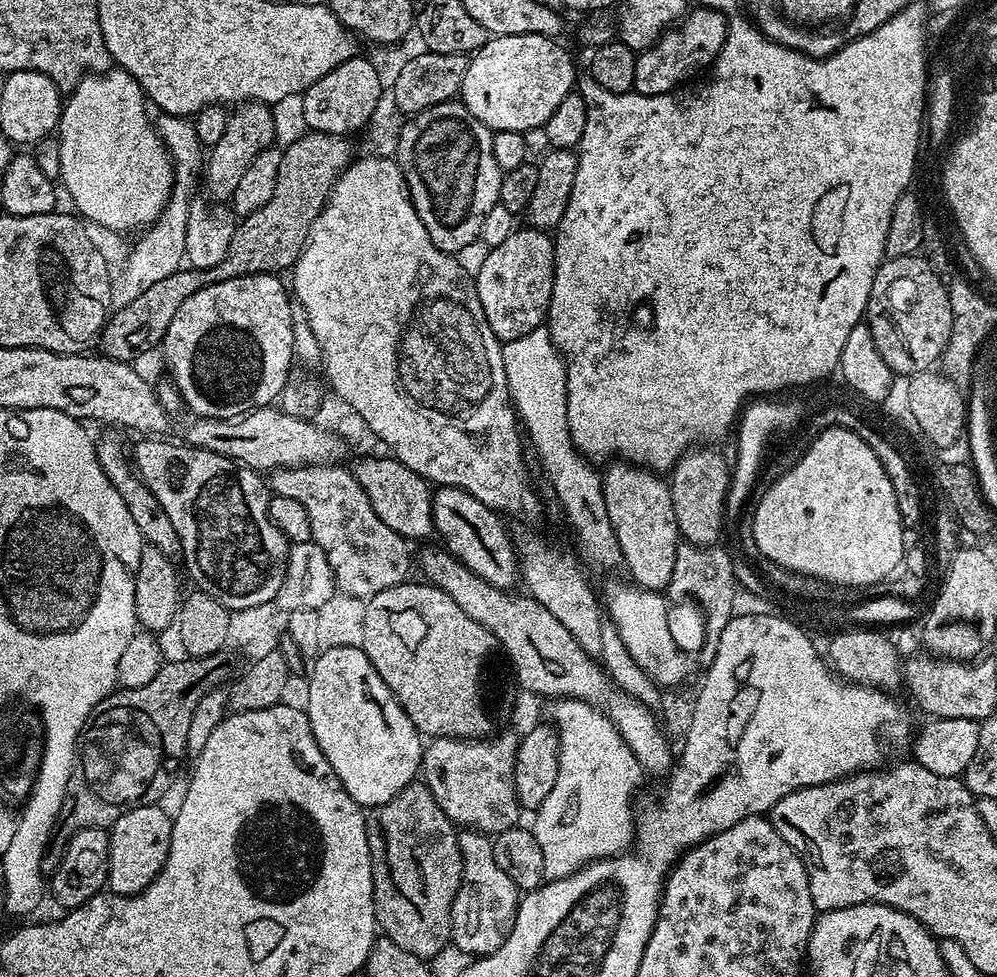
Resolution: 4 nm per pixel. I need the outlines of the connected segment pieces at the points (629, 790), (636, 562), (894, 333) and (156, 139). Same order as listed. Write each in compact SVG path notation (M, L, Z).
M556 698L551 701L552 704L548 708L547 719L553 728L556 729L558 738L560 739L560 753L558 754L558 778L554 782L554 790L550 790L550 794L546 794L546 798L542 802L542 806L535 809L536 824L531 825L532 832L538 838L538 846L542 846L542 866L544 867L545 881L561 880L567 876L573 876L579 868L585 864L591 864L593 860L603 860L606 856L614 856L625 851L624 848L633 843L634 840L634 812L632 816L632 795L636 792L636 787L640 784L640 776L642 777L642 769L640 763L634 758L634 754L630 750L630 746L626 746L626 742L622 738L622 734L618 734L618 730L614 726L614 722L610 722L610 718L606 718L606 714L602 714L594 706L590 706L581 700L571 698Z
M612 462L605 468L608 469L602 472L601 490L604 492L606 513L610 516L614 538L621 548L623 567L628 567L628 572L632 575L629 576L631 583L637 588L643 588L645 592L663 593L670 582L670 574L674 574L674 554L678 554L678 546L682 542L678 530L678 518L674 518L669 481L631 462Z
M923 255L885 259L870 290L866 323L882 362L897 377L929 371L941 359L951 338L952 314L948 285Z
M115 66L107 72L94 72L81 78L78 86L67 93L63 101L58 125L58 139L62 150L62 170L58 180L62 188L64 183L73 206L77 208L75 211L89 225L97 224L98 227L109 228L112 232L147 229L149 224L158 219L160 211L172 197L172 159L168 157L168 148L160 139L157 125L148 121L147 107L149 105L144 91L135 78Z

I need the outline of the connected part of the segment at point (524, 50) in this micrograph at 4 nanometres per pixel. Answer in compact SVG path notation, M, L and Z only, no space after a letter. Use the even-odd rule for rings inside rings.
M518 34L517 36L492 36L477 52L471 53L466 74L458 93L466 110L478 118L492 132L514 130L526 132L534 127L544 127L544 123L562 106L568 96L573 95L578 84L576 64L572 56L560 45L559 39L538 34Z

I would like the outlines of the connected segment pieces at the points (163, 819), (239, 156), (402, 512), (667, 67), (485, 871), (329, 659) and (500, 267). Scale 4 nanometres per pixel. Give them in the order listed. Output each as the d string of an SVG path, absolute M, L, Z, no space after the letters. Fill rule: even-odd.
M159 803L147 804L122 814L112 823L108 832L108 882L107 887L120 896L136 896L164 868L170 854L172 816L160 809Z
M245 102L229 115L226 134L222 134L222 138L211 145L209 152L212 153L209 156L207 153L206 163L202 168L204 184L208 187L209 194L213 196L211 197L213 201L231 201L242 174L246 174L246 169L250 167L250 162L258 158L262 149L273 147L275 140L272 139L276 136L276 120L272 117L272 112L273 109L269 105Z
M391 455L364 456L354 467L357 482L366 490L366 498L370 498L370 506L374 506L374 514L390 526L398 535L409 542L424 540L428 535L433 535L432 527L432 494L433 489L429 481L422 479L410 466Z
M696 8L675 26L667 29L652 47L639 53L634 66L633 89L638 94L653 96L677 91L691 76L711 69L722 50L728 33L728 16L716 8ZM684 80L684 81L683 81Z
M464 830L456 837L460 853L464 855L462 882L452 907L451 943L472 958L489 956L502 946L509 927L516 918L516 909L520 903L521 891L510 882L502 866L494 862L493 837L487 832Z
M324 648L311 668L306 711L314 738L350 798L365 809L379 808L417 779L424 754L421 734L361 648Z
M531 226L517 227L504 242L488 248L484 253L484 261L480 269L474 272L474 283L478 302L482 302L482 310L486 314L486 322L490 322L490 330L501 342L522 338L522 334L530 334L530 330L541 327L545 323L550 294L554 290L554 240L547 231Z

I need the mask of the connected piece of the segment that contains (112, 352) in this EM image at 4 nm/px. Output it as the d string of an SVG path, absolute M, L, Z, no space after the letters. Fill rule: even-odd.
M311 130L305 133L289 148L283 149L282 162L278 166L278 182L274 182L274 195L270 197L270 202L266 202L266 206L262 206L262 210L254 210L254 214L243 217L237 223L230 238L230 247L226 249L226 258L222 258L222 262L213 268L181 267L179 272L170 274L170 278L162 278L162 282L154 282L154 286L142 290L134 302L120 304L100 331L98 345L103 355L109 356L111 360L136 362L143 352L151 348L159 349L163 345L164 335L174 320L174 314L178 312L178 306L182 306L190 294L202 290L207 284L217 284L239 276L267 272L284 274L295 265L337 178L354 159L351 139Z

